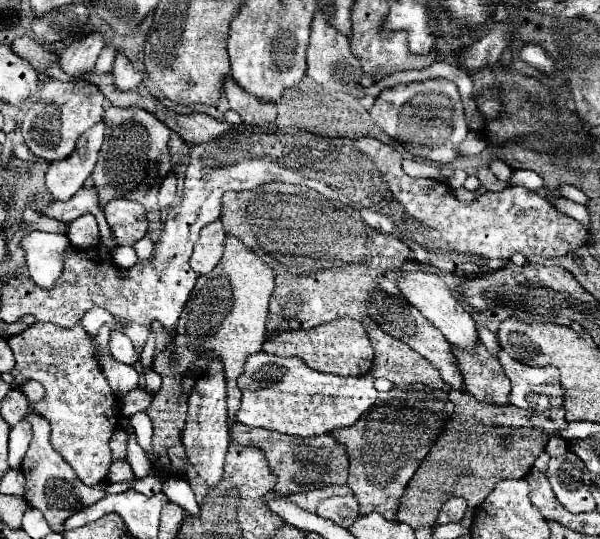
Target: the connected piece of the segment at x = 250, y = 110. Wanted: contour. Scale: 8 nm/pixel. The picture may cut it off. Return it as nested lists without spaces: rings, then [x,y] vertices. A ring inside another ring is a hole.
[[[228,75],[226,79],[226,85],[224,85],[224,93],[226,93],[226,99],[230,103],[230,109],[238,111],[242,121],[244,123],[250,123],[250,125],[260,125],[260,123],[270,123],[274,121],[276,117],[276,109],[274,109],[274,103],[262,103],[262,99],[252,99],[252,95],[246,95],[242,91],[242,87],[238,87],[238,83],[234,83]]]

